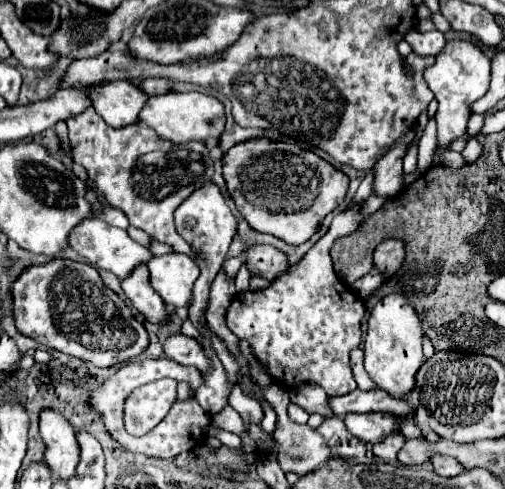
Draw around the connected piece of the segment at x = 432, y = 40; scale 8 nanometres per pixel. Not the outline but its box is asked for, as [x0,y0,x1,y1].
[405,30,447,56]

